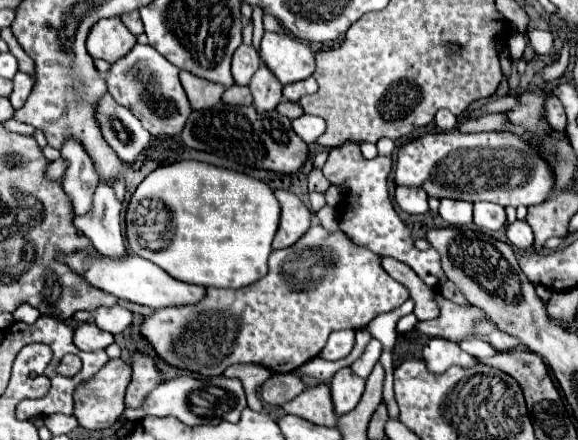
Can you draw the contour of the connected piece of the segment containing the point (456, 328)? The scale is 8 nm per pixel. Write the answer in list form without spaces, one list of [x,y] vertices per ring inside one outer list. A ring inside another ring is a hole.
[[[438,293],[438,305],[440,305],[440,317],[432,321],[420,321],[416,325],[418,331],[426,333],[428,337],[442,337],[450,341],[462,341],[468,335],[474,335],[474,321],[486,319],[478,307],[460,307],[448,299],[444,299]]]

